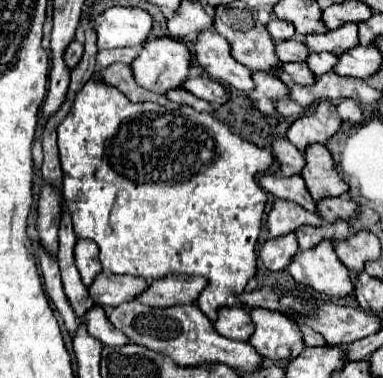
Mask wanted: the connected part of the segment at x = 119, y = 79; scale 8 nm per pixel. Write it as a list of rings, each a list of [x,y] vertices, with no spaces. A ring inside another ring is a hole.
[[[111,64],[109,68],[103,68],[97,74],[107,84],[115,86],[117,90],[121,90],[133,102],[147,102],[149,100],[149,102],[157,102],[161,106],[177,106],[177,104],[171,104],[165,96],[159,96],[155,92],[145,90],[143,86],[137,86],[137,82],[133,78],[133,70],[127,64]]]

